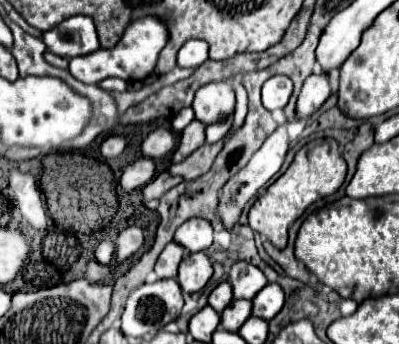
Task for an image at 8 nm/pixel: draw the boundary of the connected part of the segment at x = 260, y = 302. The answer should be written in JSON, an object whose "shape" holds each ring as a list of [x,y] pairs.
{"shape":[[[268,284],[252,300],[252,316],[262,320],[272,320],[284,306],[284,292],[278,284]]]}

